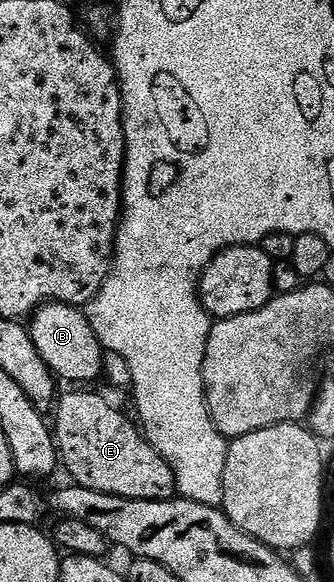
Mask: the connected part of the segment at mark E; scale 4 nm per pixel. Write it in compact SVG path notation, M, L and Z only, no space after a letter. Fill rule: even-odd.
M76 387L73 393L64 393L59 394L60 402L56 405L56 425L54 421L54 436L56 439L56 447L58 450L59 460L62 462L63 468L64 465L68 468L68 473L72 476L71 480L75 484L81 485L83 489L89 489L90 491L98 491L99 493L105 493L106 495L114 495L115 497L125 497L131 501L170 501L177 496L176 492L176 476L174 471L170 468L169 465L164 462L162 455L158 455L158 451L153 445L144 438L143 432L138 428L137 422L135 420L127 421L110 402L107 401L104 397L99 397L96 393L87 393L87 388Z

